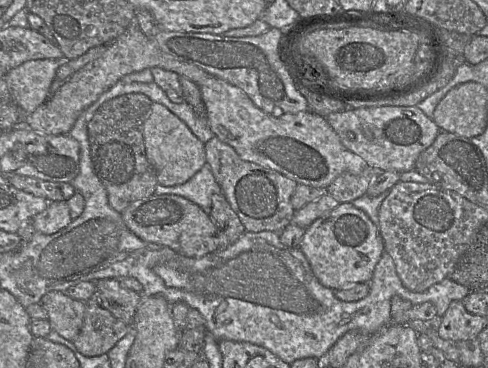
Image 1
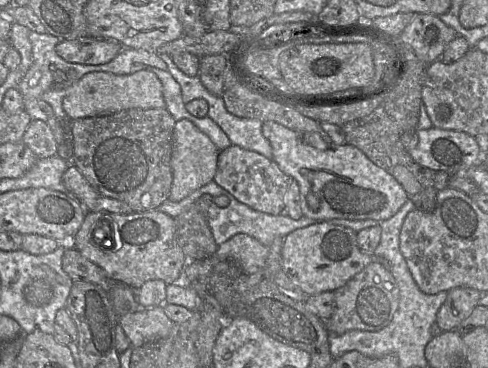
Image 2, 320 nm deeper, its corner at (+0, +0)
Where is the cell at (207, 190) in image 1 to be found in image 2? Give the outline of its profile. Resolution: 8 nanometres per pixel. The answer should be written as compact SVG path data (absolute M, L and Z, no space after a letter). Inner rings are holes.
M214 180L209 182L208 184L200 187L199 189L192 192L186 198L182 199L179 202L173 202L170 200L164 201L157 210L164 212L165 214L171 216L172 218L177 217L179 214L187 210L191 205L198 201L198 206L201 211L205 214L209 227L214 236L215 242L217 245L221 245L222 243L229 240L236 234L243 233L249 236L254 237L263 245L270 248L273 240L277 237L284 238L290 232L304 228L311 224L314 224L315 221L306 216L302 216L302 218L295 220L289 217L286 213L271 215L268 213L260 212L254 210L247 206L244 203L241 203L236 198L234 198L226 189L219 186ZM218 196L226 196L229 199L229 206L225 208L220 208L216 203L214 198Z

